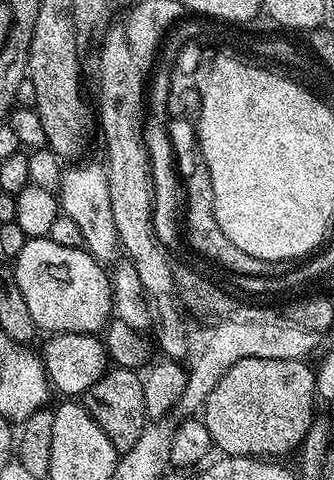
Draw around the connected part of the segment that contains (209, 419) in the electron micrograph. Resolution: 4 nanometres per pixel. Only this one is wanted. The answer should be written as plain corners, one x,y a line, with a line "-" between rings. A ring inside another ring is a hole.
242,359
218,379
218,387
210,391
210,395
202,406
202,420
206,423
206,431
210,431
213,446
221,454
229,457
258,457
261,459
284,459
293,449
303,446
306,435
312,427
314,412
312,408
318,404
316,396
316,374
313,366
301,359

